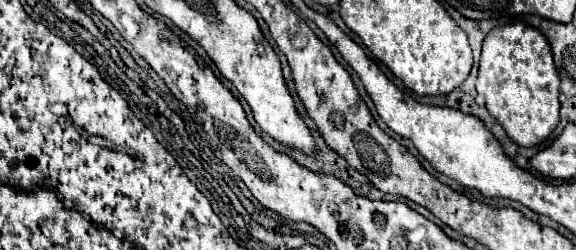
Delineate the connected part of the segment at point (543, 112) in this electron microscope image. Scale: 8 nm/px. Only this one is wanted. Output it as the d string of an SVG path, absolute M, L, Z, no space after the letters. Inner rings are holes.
M523 21L501 25L489 31L489 35L483 41L481 67L477 75L477 93L485 97L485 107L503 125L503 129L515 143L523 147L533 147L545 141L559 123L559 99L557 99L559 97L559 75L557 75L547 39L535 27Z

